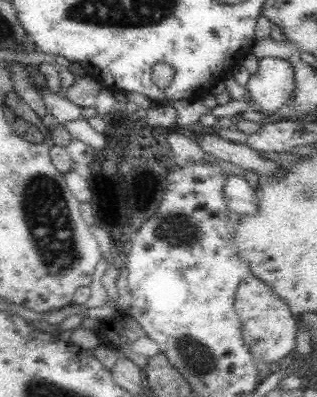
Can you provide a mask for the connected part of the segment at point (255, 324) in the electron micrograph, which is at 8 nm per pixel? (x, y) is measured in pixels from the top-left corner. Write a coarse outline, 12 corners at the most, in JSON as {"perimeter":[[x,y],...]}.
{"perimeter":[[247,276],[234,306],[255,364],[296,350],[297,318]]}

